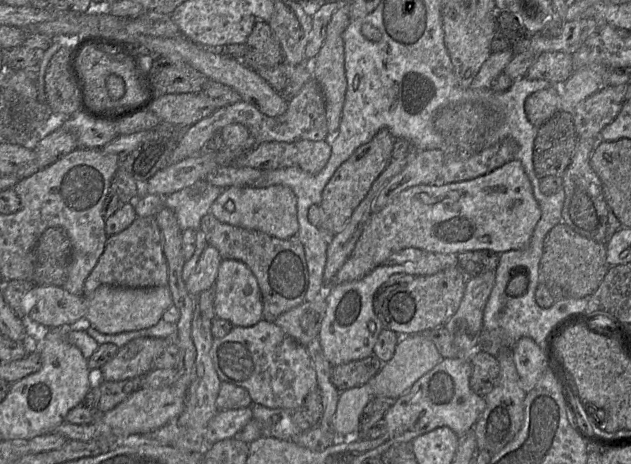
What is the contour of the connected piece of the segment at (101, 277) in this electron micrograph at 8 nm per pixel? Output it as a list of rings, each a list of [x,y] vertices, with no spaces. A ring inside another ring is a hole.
[[[155,216],[137,217],[120,233],[107,237],[103,253],[84,282],[82,295],[87,298],[102,285],[149,288],[167,284],[168,270],[163,252],[163,236]]]

